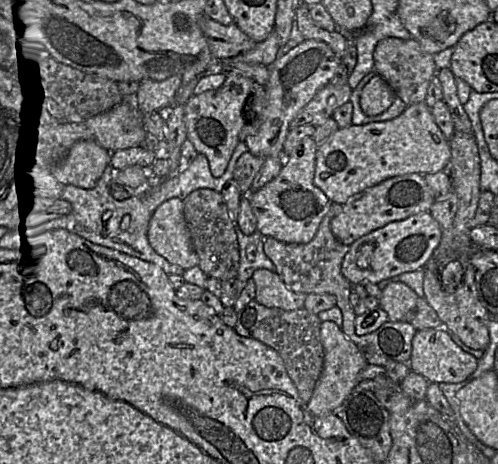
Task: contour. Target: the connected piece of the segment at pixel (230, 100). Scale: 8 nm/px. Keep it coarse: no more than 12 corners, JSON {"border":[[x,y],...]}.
{"border":[[226,74],[184,104],[187,139],[223,175],[255,83]]}

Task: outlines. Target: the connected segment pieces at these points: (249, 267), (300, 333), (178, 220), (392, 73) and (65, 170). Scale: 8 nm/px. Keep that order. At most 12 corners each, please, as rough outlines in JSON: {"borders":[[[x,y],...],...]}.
{"borders":[[[237,229],[240,265],[236,277],[248,281],[258,269],[274,271],[263,235]],[[255,300],[235,332],[280,355],[306,404],[324,364],[322,321]],[[181,199],[158,206],[147,236],[185,270],[198,266]],[[388,37],[374,72],[407,106],[423,102],[438,70],[413,38]],[[95,140],[74,143],[60,184],[95,187],[111,153]]]}

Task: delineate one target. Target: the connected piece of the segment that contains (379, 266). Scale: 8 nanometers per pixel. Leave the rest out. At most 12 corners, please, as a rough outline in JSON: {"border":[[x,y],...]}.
{"border":[[429,212],[349,246],[352,284],[424,269],[442,230]]}

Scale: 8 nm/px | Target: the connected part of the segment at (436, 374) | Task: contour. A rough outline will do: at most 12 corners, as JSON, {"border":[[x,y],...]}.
{"border":[[445,328],[419,330],[410,371],[456,384],[477,368]]}

